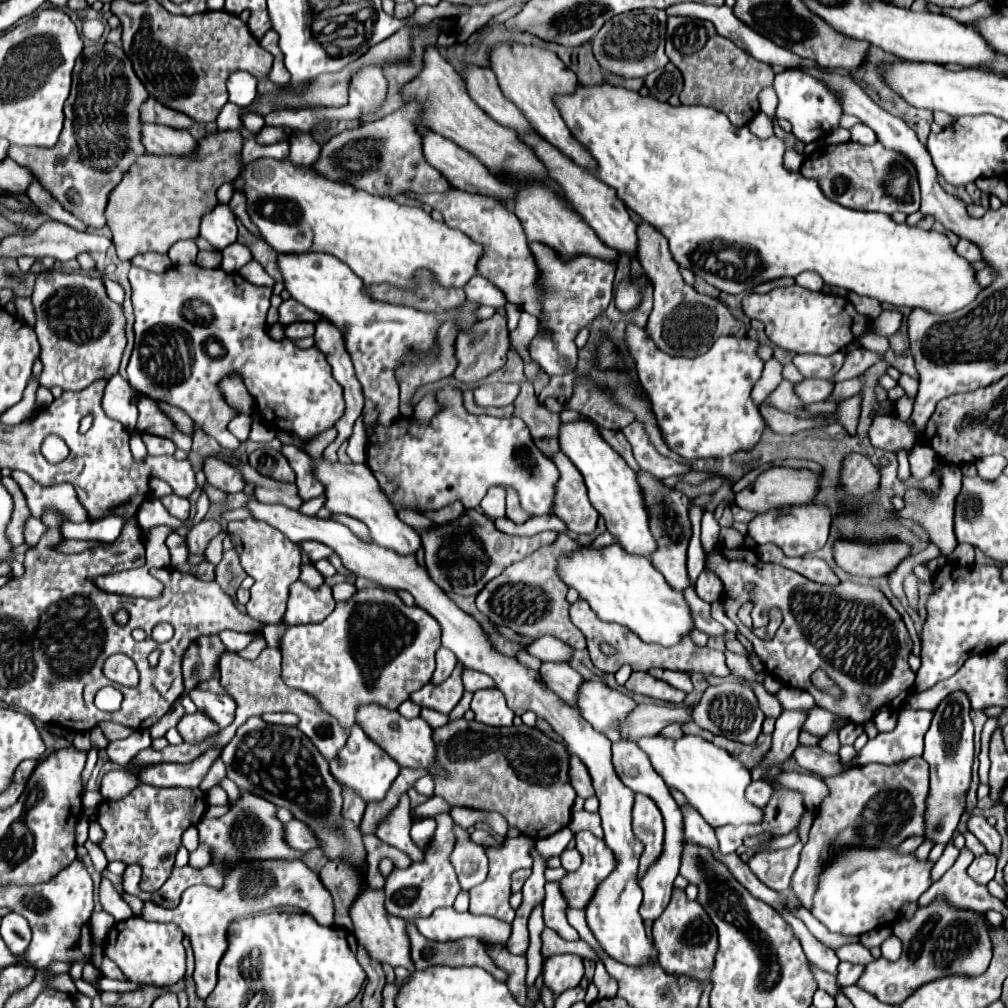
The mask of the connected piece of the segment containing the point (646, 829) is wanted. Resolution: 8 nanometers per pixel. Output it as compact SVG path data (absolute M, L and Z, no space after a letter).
M645 794L635 796L635 822L633 832L639 834L639 840L645 844L643 850L643 868L645 870L659 858L663 848L663 816L655 802L647 798Z

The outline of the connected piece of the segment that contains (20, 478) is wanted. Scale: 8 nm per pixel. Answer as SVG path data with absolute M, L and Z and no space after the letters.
M17 470L11 474L11 478L23 490L25 500L27 500L27 508L31 510L31 514L35 518L41 518L45 508L57 508L71 522L85 522L87 520L87 514L85 514L83 506L79 504L71 484L57 484L57 486L45 488L45 486L37 484L33 478L29 478L29 474L17 472Z

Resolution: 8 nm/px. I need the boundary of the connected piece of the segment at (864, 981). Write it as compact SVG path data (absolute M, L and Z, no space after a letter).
M937 896L931 904L921 906L911 920L895 922L893 934L903 942L901 958L895 962L877 958L867 964L857 986L881 998L885 1004L901 1004L923 986L923 982L933 982L943 974L983 974L991 962L991 934L987 926L985 914L955 908Z

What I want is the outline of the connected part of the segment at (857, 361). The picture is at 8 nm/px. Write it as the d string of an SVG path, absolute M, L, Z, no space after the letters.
M853 348L845 354L845 364L843 368L835 374L835 382L843 382L849 378L861 376L869 366L879 362L879 354L865 350L865 348Z

